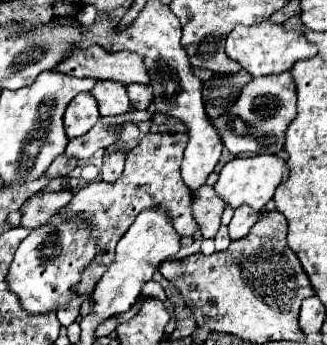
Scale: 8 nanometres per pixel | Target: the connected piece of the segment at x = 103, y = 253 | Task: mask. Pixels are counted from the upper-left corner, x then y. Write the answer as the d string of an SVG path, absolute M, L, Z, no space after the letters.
M147 133L141 139L141 143L129 151L127 161L125 161L125 171L115 183L91 181L89 185L81 187L73 195L73 199L61 209L63 217L75 217L75 215L83 213L83 217L89 225L89 235L97 243L95 261L91 261L91 265L87 265L87 269L81 275L81 281L75 285L77 295L93 293L103 271L113 261L117 241L125 235L125 231L133 225L135 217L141 211L165 205L169 209L169 213L173 215L175 229L181 237L193 235L197 231L197 223L191 213L193 197L181 179L181 159L183 159L183 151L187 147L187 141L189 141L187 133Z

